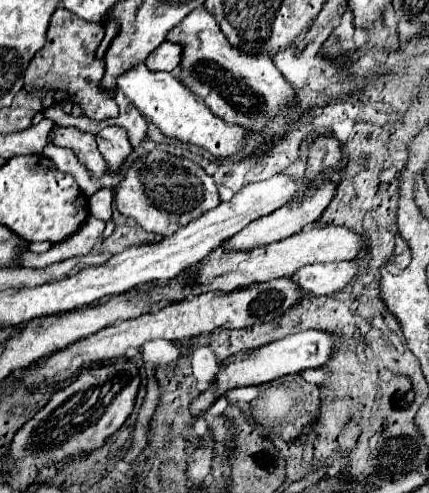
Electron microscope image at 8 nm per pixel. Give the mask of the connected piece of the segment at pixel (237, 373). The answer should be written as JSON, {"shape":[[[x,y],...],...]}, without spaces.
{"shape":[[[304,330],[304,332],[298,332],[298,334],[292,334],[292,336],[286,336],[282,340],[276,340],[276,342],[270,342],[270,344],[264,344],[260,348],[256,348],[252,352],[252,356],[246,356],[244,360],[236,360],[236,362],[228,362],[226,366],[220,366],[218,374],[216,374],[216,382],[210,390],[204,390],[200,392],[192,404],[190,404],[190,414],[196,418],[200,416],[202,412],[206,412],[220,396],[224,396],[226,392],[234,390],[234,388],[242,388],[242,386],[254,386],[254,384],[266,384],[266,382],[272,382],[276,378],[282,378],[286,374],[298,374],[298,372],[304,372],[308,368],[318,368],[318,366],[324,366],[330,358],[332,358],[332,352],[334,352],[334,346],[336,346],[336,338],[328,332],[320,332],[320,330]]]}

